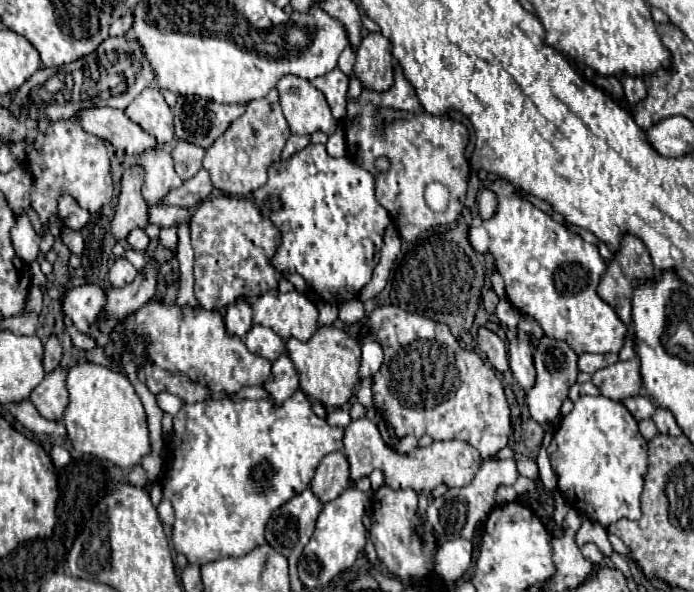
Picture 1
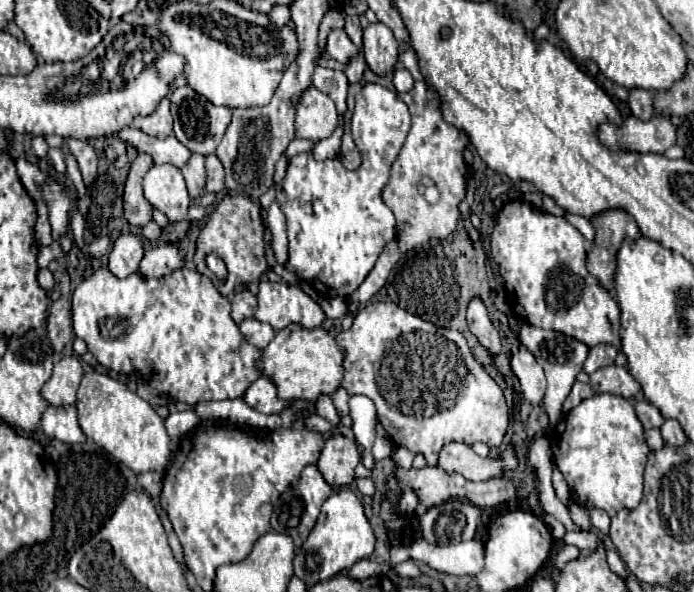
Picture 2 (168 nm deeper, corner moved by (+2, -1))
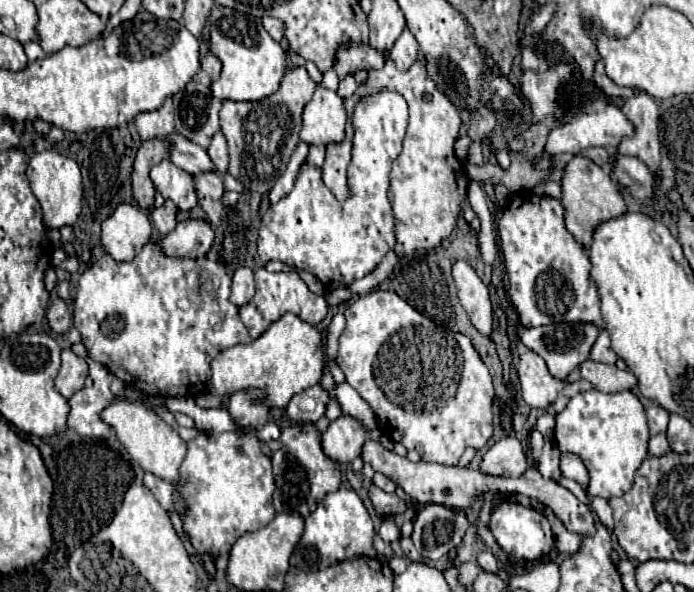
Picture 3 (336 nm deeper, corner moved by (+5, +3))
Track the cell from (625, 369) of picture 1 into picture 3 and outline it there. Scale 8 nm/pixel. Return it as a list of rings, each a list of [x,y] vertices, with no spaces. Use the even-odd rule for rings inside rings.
[[[586,360],[580,364],[580,374],[600,392],[622,392],[632,390],[638,380],[630,370],[620,370],[616,366],[608,366],[602,362]]]

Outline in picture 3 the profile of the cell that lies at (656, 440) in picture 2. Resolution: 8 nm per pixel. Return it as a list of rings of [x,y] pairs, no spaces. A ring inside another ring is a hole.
[[[664,434],[650,436],[650,446],[648,446],[650,456],[662,456],[662,454],[668,454],[668,452],[670,452],[670,448],[668,448],[668,442],[666,442]]]

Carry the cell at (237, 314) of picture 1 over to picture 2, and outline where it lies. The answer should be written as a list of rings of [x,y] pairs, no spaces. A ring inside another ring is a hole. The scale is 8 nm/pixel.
[[[237,290],[231,298],[231,318],[241,324],[243,320],[251,318],[255,314],[255,308],[257,308],[257,298],[251,290]]]

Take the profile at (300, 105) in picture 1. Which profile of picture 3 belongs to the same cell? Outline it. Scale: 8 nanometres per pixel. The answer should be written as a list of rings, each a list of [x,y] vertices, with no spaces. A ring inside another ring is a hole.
[[[316,88],[312,100],[306,104],[304,114],[302,114],[302,132],[300,132],[300,140],[306,144],[316,144],[316,146],[328,146],[332,142],[340,144],[346,138],[346,108],[344,108],[344,100],[326,88]]]

